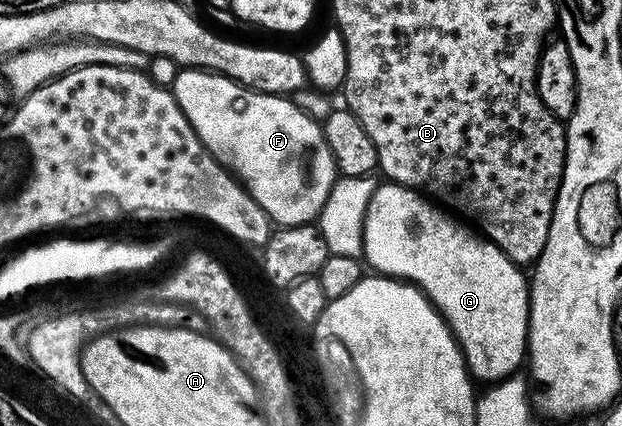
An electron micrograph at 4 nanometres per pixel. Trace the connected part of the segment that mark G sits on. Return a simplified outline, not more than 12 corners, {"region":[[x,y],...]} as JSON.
{"region":[[377,184],[362,257],[448,322],[477,382],[526,361],[530,281],[417,190]]}

